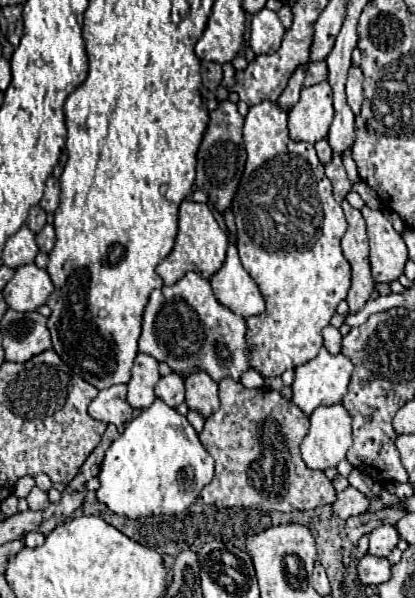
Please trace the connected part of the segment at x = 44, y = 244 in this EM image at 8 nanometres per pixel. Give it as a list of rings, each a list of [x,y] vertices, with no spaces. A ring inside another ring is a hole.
[[[47,224],[39,234],[37,234],[37,246],[41,252],[51,252],[55,246],[55,230],[51,224]]]

